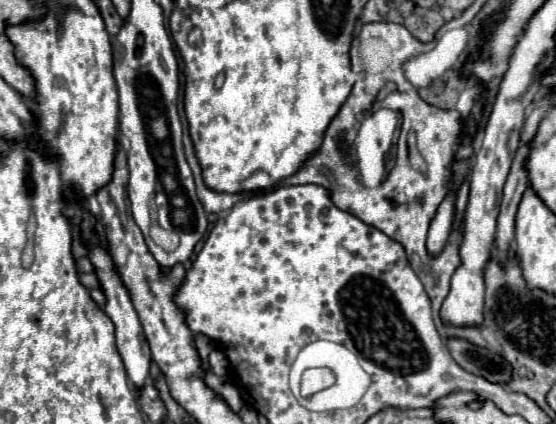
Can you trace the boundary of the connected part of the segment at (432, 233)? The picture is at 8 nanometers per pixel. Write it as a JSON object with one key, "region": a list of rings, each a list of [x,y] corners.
{"region":[[[450,191],[448,197],[442,201],[442,205],[438,207],[436,211],[436,217],[430,225],[430,231],[428,231],[428,241],[426,241],[426,247],[428,247],[428,253],[440,253],[446,239],[448,239],[448,233],[450,233],[450,227],[452,227],[452,217],[454,217],[454,201],[456,201],[456,193]]]}

